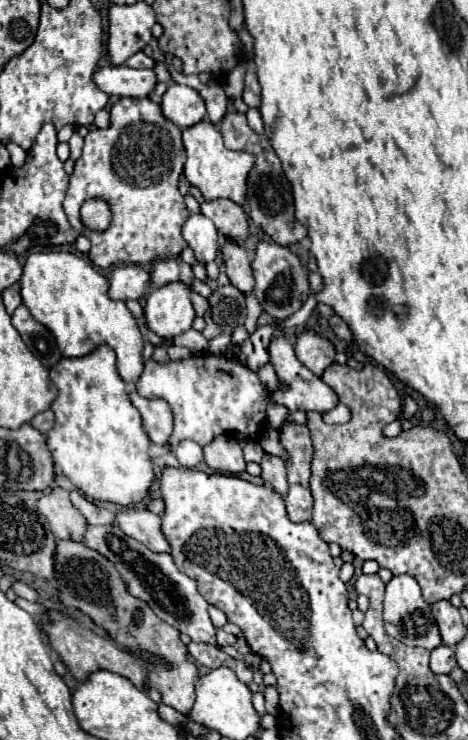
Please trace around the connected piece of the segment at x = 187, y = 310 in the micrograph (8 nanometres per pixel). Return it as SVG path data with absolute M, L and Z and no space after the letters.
M182 282L162 286L146 294L146 326L166 340L172 340L174 336L190 330L194 316L196 314L192 310L190 290Z

